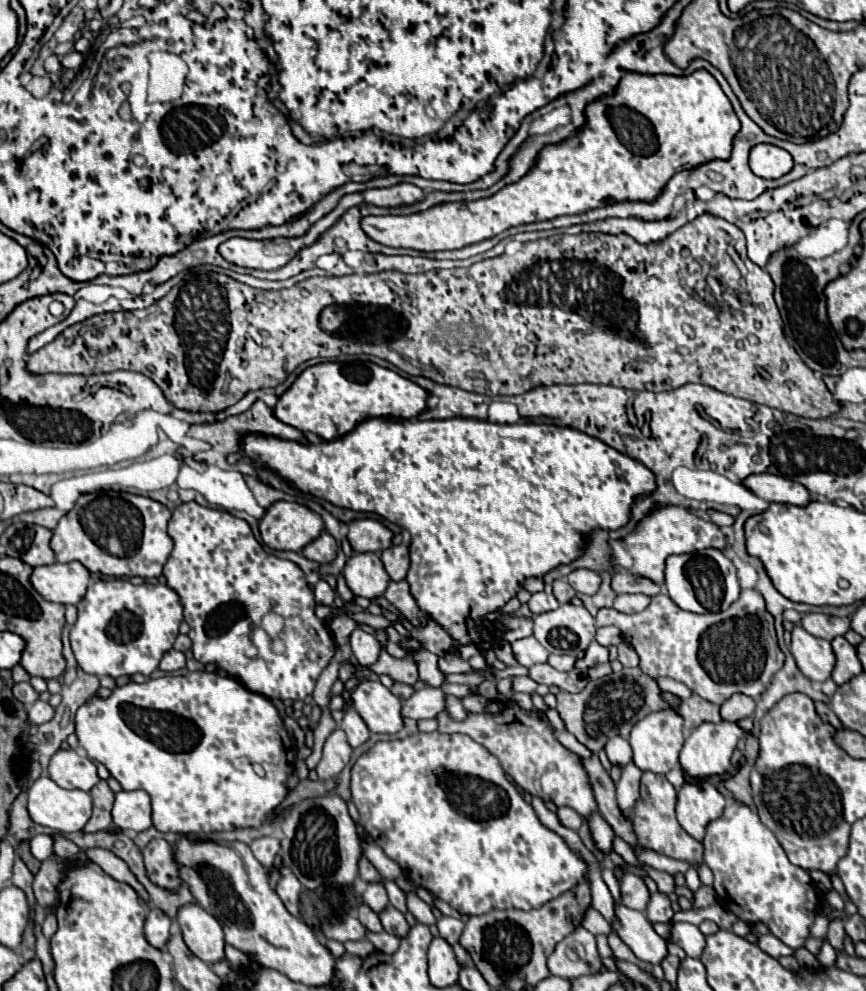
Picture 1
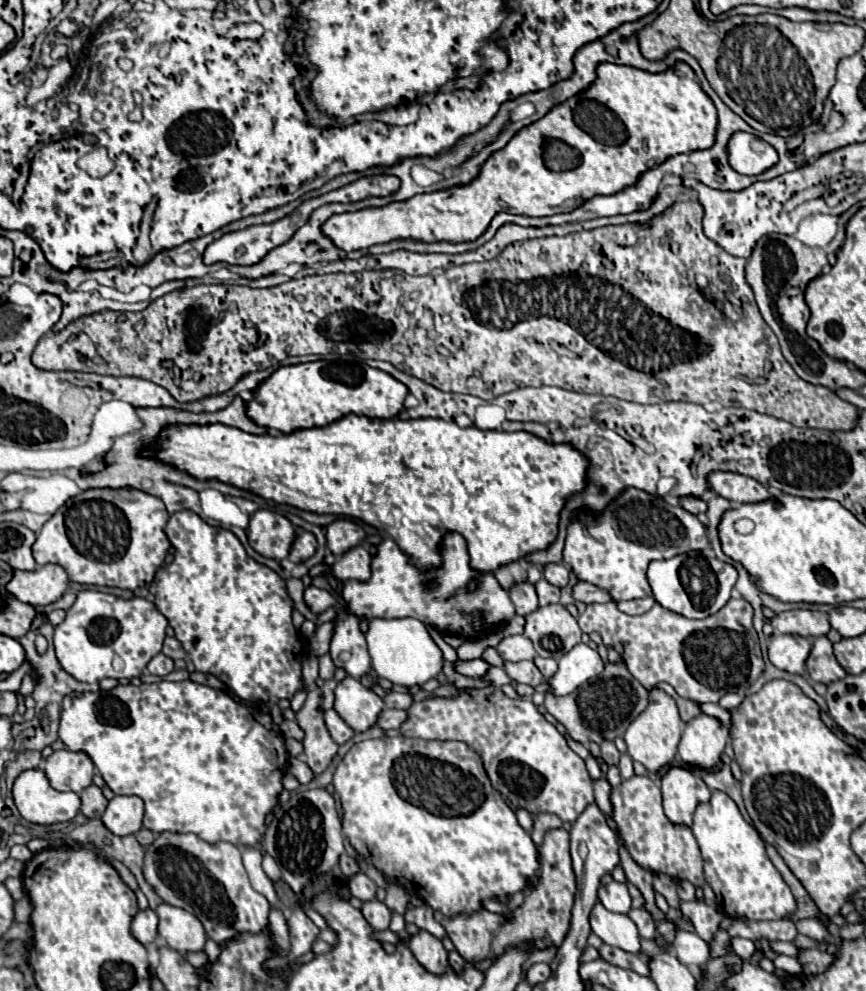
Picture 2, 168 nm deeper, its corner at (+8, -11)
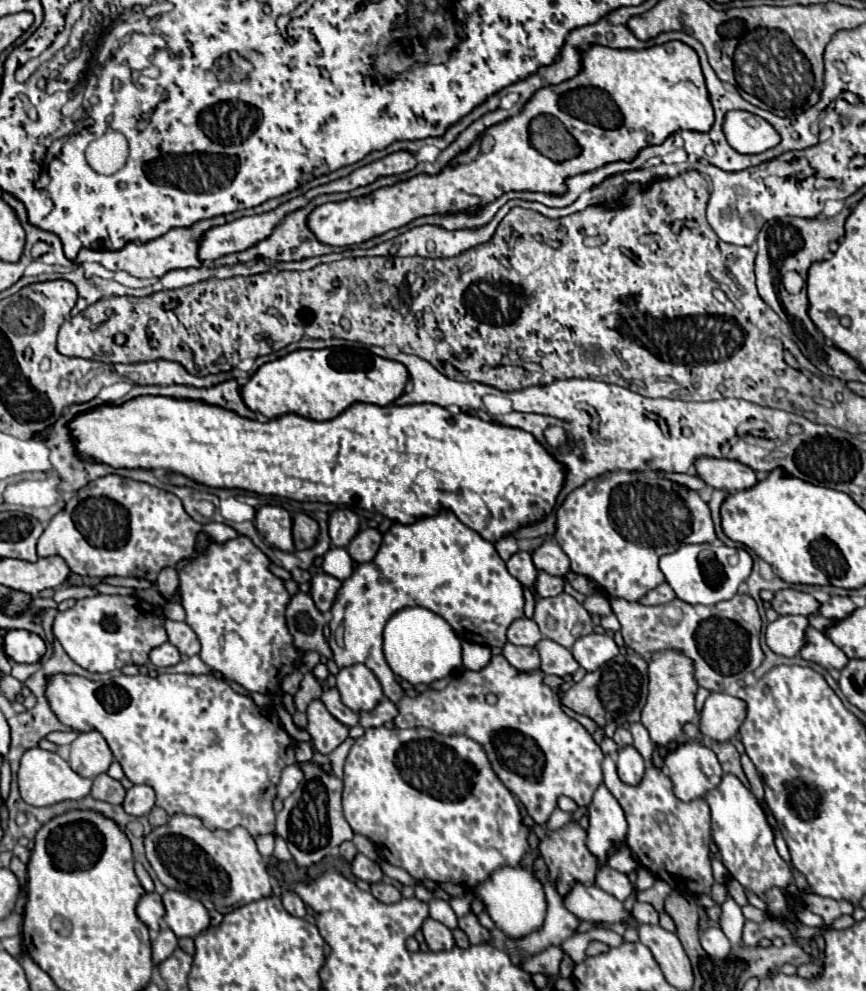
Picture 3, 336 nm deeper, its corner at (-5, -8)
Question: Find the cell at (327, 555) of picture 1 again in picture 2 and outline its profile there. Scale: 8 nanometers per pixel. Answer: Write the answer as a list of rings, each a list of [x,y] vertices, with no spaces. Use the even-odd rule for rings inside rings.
[[[298,530],[296,532],[296,538],[292,542],[292,548],[290,548],[290,554],[288,554],[288,560],[292,560],[294,564],[310,558],[316,550],[316,538],[306,532],[306,530]]]

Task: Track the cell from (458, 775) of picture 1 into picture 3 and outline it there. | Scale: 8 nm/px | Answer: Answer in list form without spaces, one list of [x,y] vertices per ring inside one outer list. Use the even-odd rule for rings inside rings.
[[[377,727],[377,729],[367,729],[363,737],[359,737],[355,741],[355,745],[351,747],[347,761],[345,761],[345,777],[343,777],[343,815],[347,819],[347,823],[351,825],[351,829],[367,839],[373,841],[373,845],[379,847],[381,857],[385,857],[387,863],[395,865],[395,867],[403,867],[413,879],[417,882],[426,884],[434,881],[441,885],[441,889],[449,895],[461,895],[461,893],[471,893],[477,889],[477,885],[481,885],[483,881],[487,881],[491,877],[493,871],[501,869],[503,865],[519,865],[521,859],[527,853],[529,841],[527,841],[527,825],[523,823],[523,817],[519,813],[519,807],[511,795],[511,791],[499,781],[499,777],[495,775],[495,771],[491,769],[491,763],[483,751],[483,747],[465,737],[465,735],[453,735],[453,737],[445,737],[439,735],[431,729],[425,727],[415,727],[415,729],[385,729],[385,727]],[[497,815],[503,815],[501,821],[497,819]]]

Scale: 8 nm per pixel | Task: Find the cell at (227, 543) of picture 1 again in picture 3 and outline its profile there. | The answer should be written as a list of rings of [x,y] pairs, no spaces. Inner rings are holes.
[[[239,535],[231,541],[217,543],[209,539],[207,547],[197,553],[181,571],[181,605],[187,611],[187,625],[195,631],[201,643],[201,659],[213,669],[223,673],[223,677],[239,683],[249,693],[277,693],[281,685],[281,671],[291,673],[301,661],[301,651],[293,645],[293,635],[287,629],[285,609],[291,601],[291,595],[285,589],[285,583],[269,571],[269,557],[253,545],[245,535]]]

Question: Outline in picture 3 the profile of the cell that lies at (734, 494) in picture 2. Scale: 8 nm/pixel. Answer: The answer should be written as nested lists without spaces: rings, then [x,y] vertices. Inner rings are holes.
[[[701,457],[695,463],[699,477],[713,489],[725,489],[727,493],[745,491],[757,485],[757,475],[747,465],[729,459],[707,459]]]

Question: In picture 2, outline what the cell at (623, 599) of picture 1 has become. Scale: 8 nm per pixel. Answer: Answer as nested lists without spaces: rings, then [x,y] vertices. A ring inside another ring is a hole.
[[[652,596],[644,598],[644,600],[628,600],[628,602],[618,602],[618,608],[626,614],[644,614],[648,612],[652,606],[656,604],[656,600]]]

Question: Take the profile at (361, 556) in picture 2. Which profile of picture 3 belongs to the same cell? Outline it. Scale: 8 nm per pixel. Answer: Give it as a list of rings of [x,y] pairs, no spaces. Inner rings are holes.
[[[363,529],[357,533],[357,537],[349,543],[347,551],[355,563],[369,563],[377,555],[377,549],[381,547],[383,535],[375,529]]]

